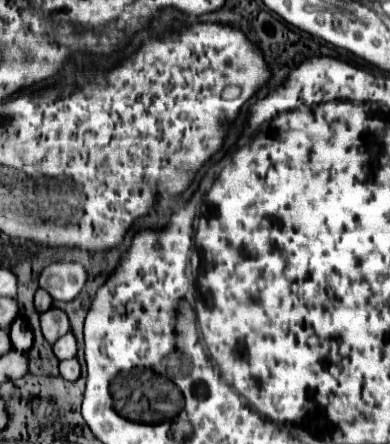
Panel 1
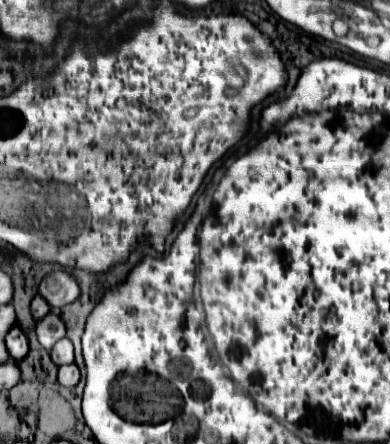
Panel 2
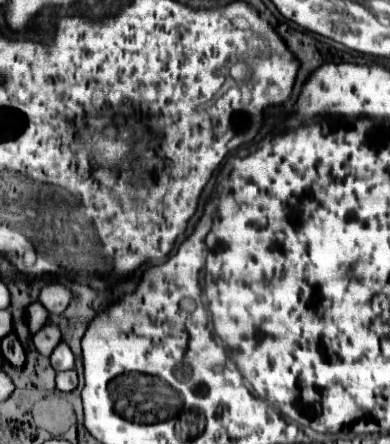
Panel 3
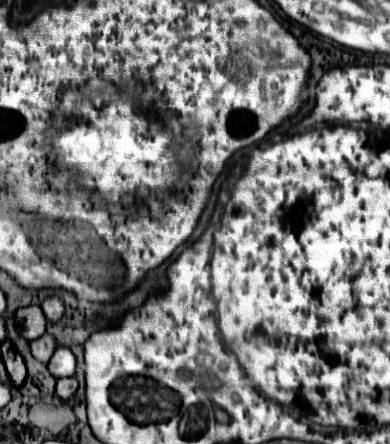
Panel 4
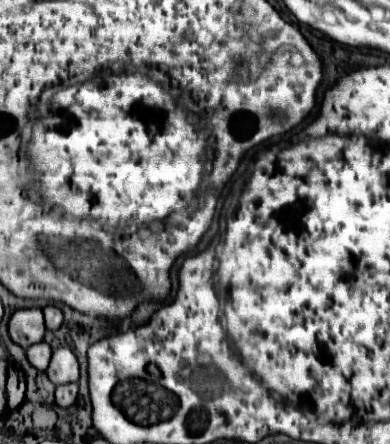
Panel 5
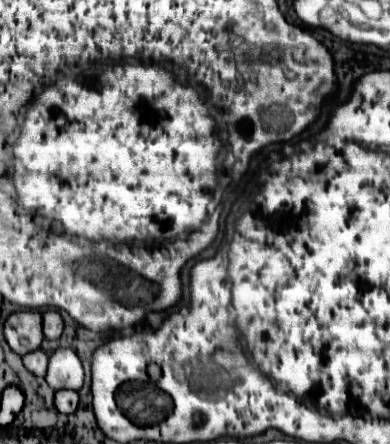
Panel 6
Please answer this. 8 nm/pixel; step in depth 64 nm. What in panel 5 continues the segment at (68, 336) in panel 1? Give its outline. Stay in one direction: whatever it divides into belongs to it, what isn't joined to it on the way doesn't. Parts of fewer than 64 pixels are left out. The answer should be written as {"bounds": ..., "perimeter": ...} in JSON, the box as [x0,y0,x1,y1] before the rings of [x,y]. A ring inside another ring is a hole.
{"bounds":[46,348,78,386],"perimeter":[[[58,348],[52,354],[50,366],[46,368],[48,378],[58,386],[66,382],[78,382],[78,360],[70,348]]]}

